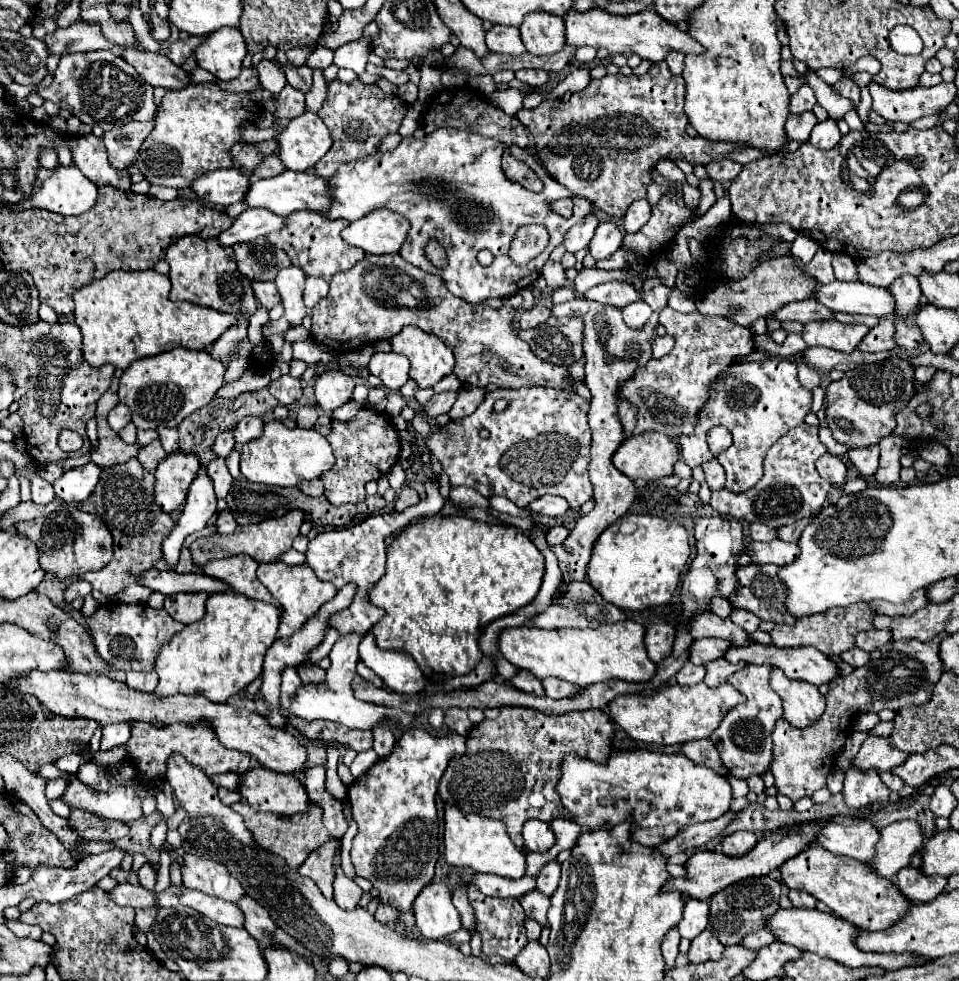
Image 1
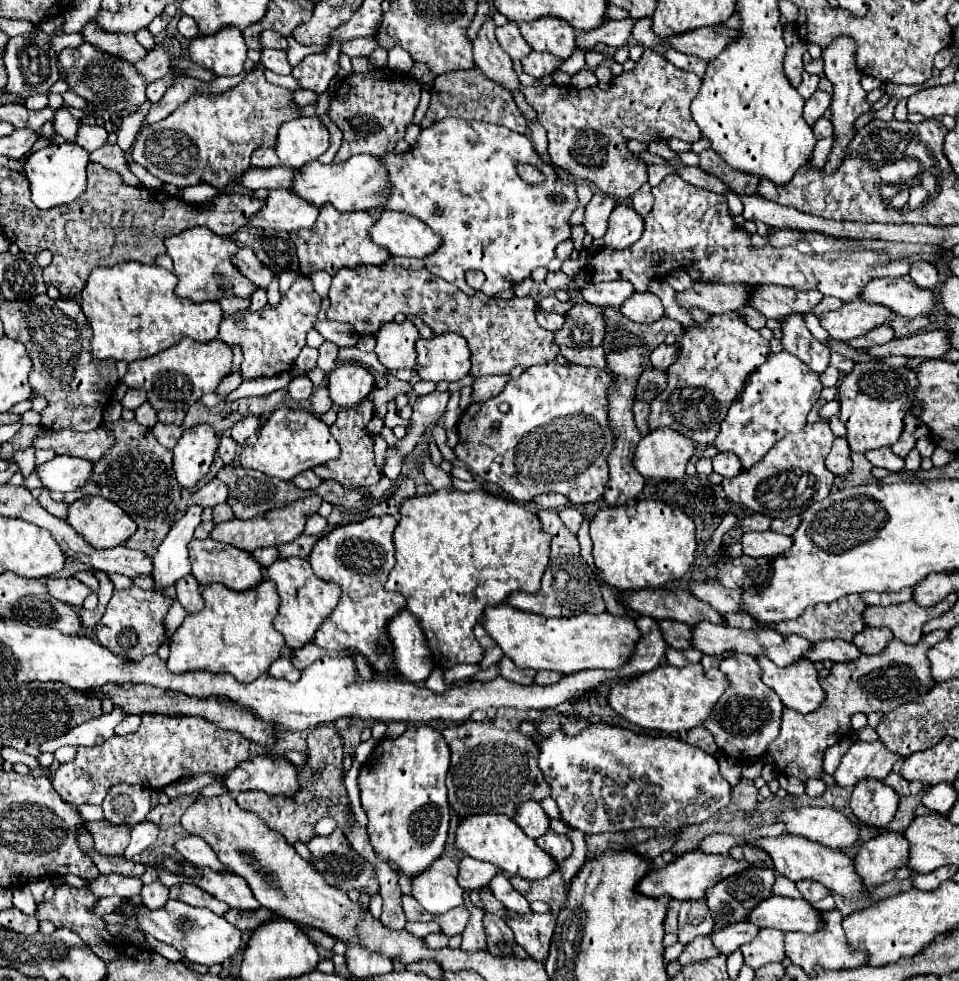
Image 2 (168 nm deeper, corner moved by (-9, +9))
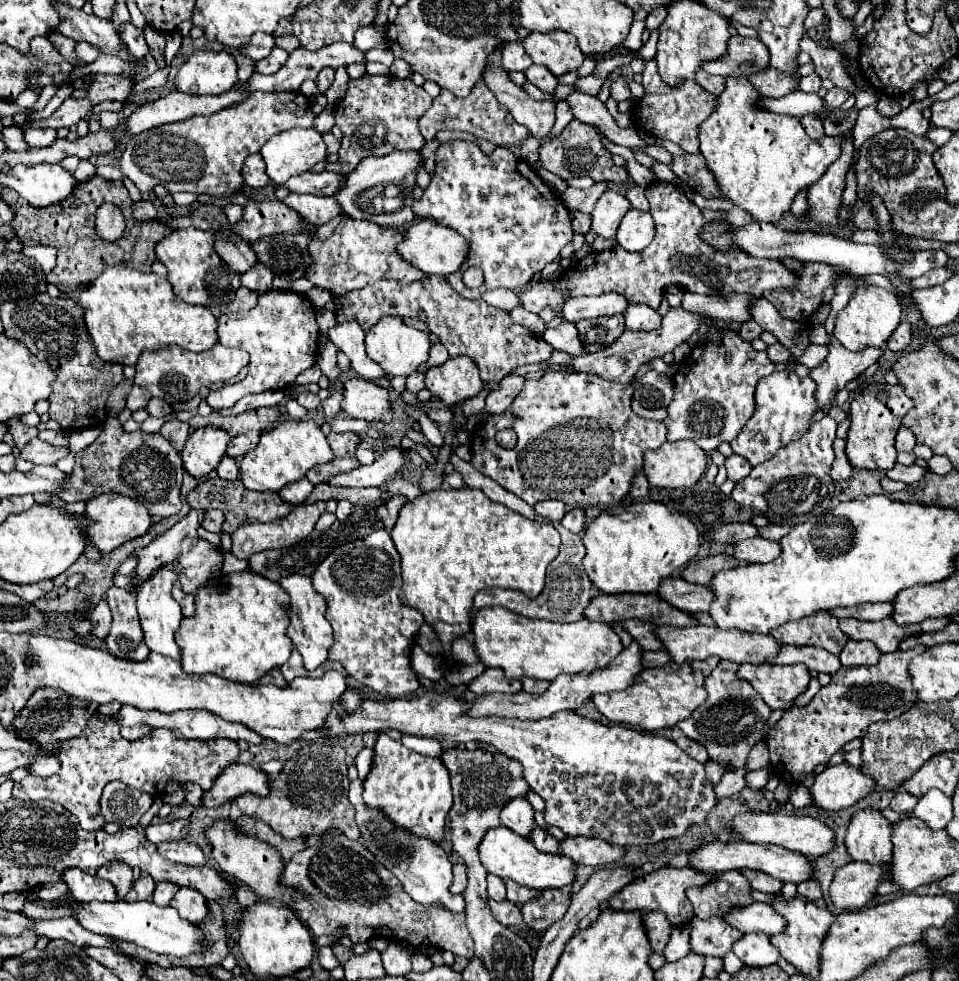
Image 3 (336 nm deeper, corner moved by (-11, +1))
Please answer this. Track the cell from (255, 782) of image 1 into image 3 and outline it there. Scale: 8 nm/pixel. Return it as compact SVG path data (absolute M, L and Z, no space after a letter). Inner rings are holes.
M228 765L228 769L216 777L216 785L212 785L212 789L202 795L202 805L220 807L230 799L236 799L240 793L268 795L268 777L250 765Z

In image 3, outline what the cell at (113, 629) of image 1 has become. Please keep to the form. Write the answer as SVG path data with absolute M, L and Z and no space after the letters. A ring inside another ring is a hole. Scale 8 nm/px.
M120 587L108 589L108 605L112 609L112 631L106 637L106 647L112 655L120 659L144 661L150 655L144 645L138 613L136 613L136 593Z

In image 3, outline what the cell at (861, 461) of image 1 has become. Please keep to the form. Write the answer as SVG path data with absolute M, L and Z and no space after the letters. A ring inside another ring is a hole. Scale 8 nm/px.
M896 463L890 471L886 471L886 475L890 479L904 481L904 483L916 483L916 481L920 481L920 477L924 477L924 473L926 473L926 469L922 469L918 465L906 467L906 465L900 465L900 463Z

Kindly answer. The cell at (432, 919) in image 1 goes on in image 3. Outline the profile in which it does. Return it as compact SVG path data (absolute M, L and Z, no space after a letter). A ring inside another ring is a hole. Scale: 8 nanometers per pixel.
M356 779L350 783L348 801L356 809L356 825L360 825L360 841L364 843L368 851L374 853L376 861L380 861L386 869L390 869L400 879L406 893L414 901L422 905L442 905L456 913L466 909L464 897L452 895L448 891L452 883L453 865L448 861L448 855L440 845L428 839L412 837L412 833L404 833L402 829L396 829L396 825L392 825L392 821L388 821L388 817L384 817L380 809L368 809L368 805L364 805L364 799L362 799L362 779Z

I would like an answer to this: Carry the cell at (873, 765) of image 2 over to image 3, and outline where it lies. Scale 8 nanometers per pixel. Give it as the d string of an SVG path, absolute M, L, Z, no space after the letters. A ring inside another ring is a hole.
M846 763L826 767L816 775L810 787L812 805L824 811L840 811L852 807L874 789L874 781Z

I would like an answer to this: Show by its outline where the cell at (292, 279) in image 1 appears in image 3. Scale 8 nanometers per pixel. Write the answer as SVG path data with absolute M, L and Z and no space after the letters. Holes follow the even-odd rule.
M268 291L262 293L258 305L250 311L238 313L224 313L218 317L218 335L220 345L226 347L240 347L250 353L248 375L228 385L226 389L210 391L206 403L218 411L234 407L238 399L248 393L262 393L262 391L278 391L294 383L294 379L308 367L316 363L318 355L318 325L316 325L316 311L312 303L294 291Z

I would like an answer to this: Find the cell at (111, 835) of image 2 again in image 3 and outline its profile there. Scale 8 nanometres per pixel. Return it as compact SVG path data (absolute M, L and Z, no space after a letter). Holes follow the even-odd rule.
M112 861L112 863L104 865L104 867L100 867L96 875L110 881L116 887L118 899L124 899L128 889L132 889L132 885L134 885L132 869L128 865L124 865L124 863L120 863L120 861Z

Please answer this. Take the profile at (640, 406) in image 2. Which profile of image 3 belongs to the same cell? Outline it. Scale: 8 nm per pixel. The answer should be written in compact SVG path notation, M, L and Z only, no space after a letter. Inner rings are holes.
M550 371L548 375L544 375L542 379L538 381L526 381L526 387L524 391L520 393L520 397L514 399L514 403L510 405L510 409L506 409L504 413L500 415L492 415L488 417L480 427L476 427L472 433L470 433L470 439L472 439L472 467L480 473L484 473L486 477L494 479L496 483L500 483L504 489L508 489L510 493L518 495L520 499L524 499L528 505L536 505L538 501L548 501L548 499L558 499L558 501L564 501L566 505L570 507L592 507L592 505L598 505L598 507L604 507L604 505L614 505L618 503L628 491L630 491L630 485L632 485L632 479L636 477L636 473L642 471L642 455L646 449L658 449L666 443L666 425L660 423L660 421L654 421L654 419L644 419L644 417L638 417L632 407L630 407L630 401L632 401L632 385L620 385L620 383L614 383L614 381L606 381L602 377L594 377L594 375L568 375L568 373L560 373L560 371ZM500 429L514 429L516 435L518 435L518 445L514 449L504 449L496 443L496 431Z

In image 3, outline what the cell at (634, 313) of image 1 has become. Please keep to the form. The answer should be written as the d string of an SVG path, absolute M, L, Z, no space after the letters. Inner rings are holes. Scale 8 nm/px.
M640 303L628 305L624 319L626 319L626 327L632 331L654 331L660 327L660 321L662 321L662 317L654 309Z

